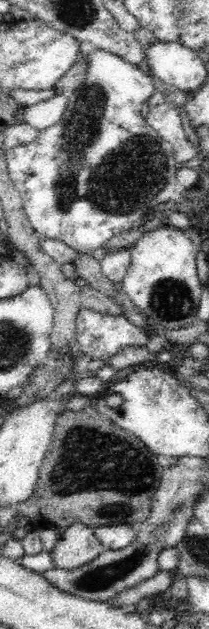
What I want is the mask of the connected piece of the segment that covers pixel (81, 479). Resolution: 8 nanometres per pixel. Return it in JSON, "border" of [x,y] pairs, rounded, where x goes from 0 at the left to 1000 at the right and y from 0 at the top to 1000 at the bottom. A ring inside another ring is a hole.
{"border":[[[407,645],[378,653],[311,653],[292,661],[297,666],[278,666],[254,682],[258,695],[191,741],[163,785],[77,806],[81,816],[134,822],[167,843],[258,839],[278,847],[349,831],[411,831],[455,839],[689,828],[722,814],[727,789],[756,781],[756,768],[780,763],[799,742],[694,704],[632,687],[565,679],[531,666],[493,663],[455,645]]]}

